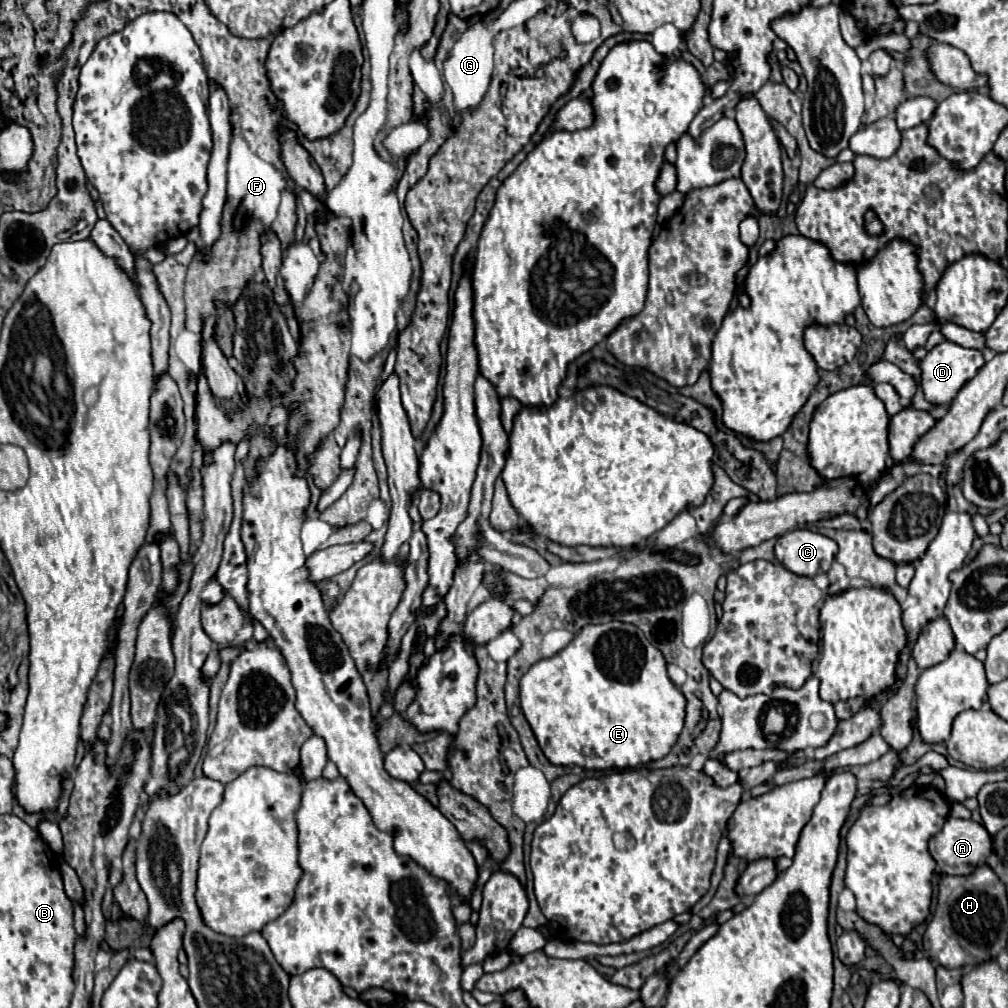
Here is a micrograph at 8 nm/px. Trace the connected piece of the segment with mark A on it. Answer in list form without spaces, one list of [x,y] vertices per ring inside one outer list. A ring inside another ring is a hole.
[[[949,816],[943,824],[943,830],[929,840],[929,852],[945,874],[971,874],[977,866],[983,866],[991,854],[991,836],[983,824],[973,820],[961,820]]]

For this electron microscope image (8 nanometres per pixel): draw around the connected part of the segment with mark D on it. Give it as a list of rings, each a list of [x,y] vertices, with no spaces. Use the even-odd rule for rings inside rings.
[[[943,340],[933,350],[929,350],[927,356],[919,362],[921,388],[925,394],[925,400],[933,406],[949,406],[953,402],[953,398],[957,396],[957,392],[963,388],[963,384],[967,380],[971,380],[983,364],[985,364],[985,360],[983,360],[983,354],[979,350],[969,350],[969,348],[963,348],[955,342]]]

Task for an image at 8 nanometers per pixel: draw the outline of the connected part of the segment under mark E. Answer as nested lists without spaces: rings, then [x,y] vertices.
[[[607,622],[607,624],[587,624],[567,648],[563,648],[559,654],[539,660],[529,668],[529,672],[521,678],[521,708],[525,712],[527,722],[531,724],[531,730],[543,750],[543,754],[549,758],[553,764],[561,766],[581,766],[587,770],[611,770],[611,768],[635,768],[637,764],[647,764],[651,760],[659,760],[667,756],[677,742],[677,736],[681,734],[683,728],[683,718],[685,718],[685,696],[681,690],[669,680],[667,676],[667,662],[663,654],[645,638],[645,634],[627,622]]]

